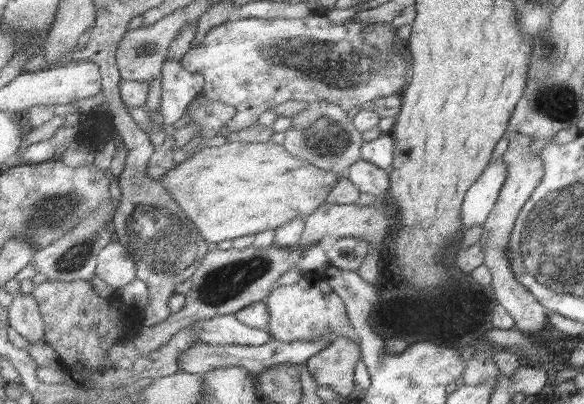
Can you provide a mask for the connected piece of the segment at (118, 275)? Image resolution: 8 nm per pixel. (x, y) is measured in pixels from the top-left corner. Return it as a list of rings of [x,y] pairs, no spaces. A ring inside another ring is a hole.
[[[114,239],[101,251],[96,276],[113,290],[123,288],[135,280],[137,263],[125,245]]]

